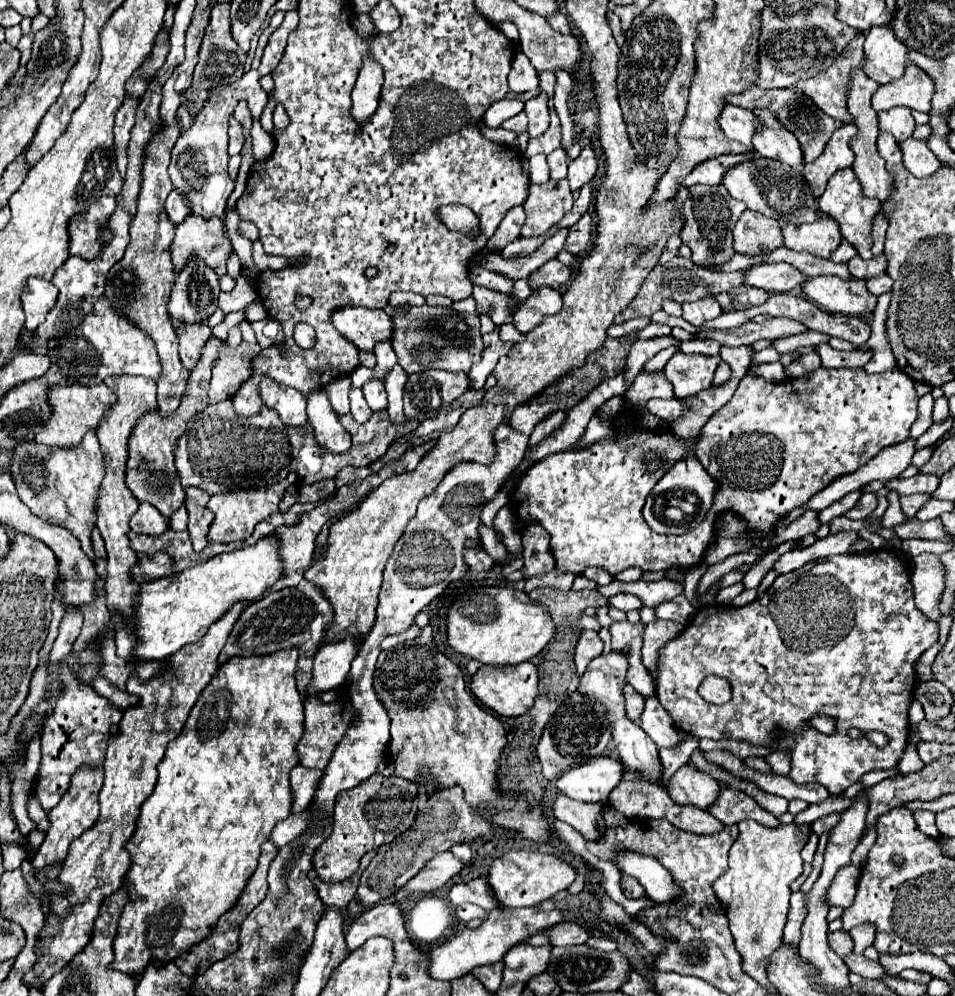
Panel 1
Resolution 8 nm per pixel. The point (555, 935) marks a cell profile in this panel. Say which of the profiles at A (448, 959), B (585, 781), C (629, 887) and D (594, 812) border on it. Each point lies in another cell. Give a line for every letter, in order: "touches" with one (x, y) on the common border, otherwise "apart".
A: touches (552, 925)
B: apart
C: apart
D: apart

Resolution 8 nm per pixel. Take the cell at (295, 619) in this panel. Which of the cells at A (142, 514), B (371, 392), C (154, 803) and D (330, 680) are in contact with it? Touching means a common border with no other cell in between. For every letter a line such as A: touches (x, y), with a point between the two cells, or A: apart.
A: apart
B: apart
C: touches (270, 654)
D: touches (311, 670)

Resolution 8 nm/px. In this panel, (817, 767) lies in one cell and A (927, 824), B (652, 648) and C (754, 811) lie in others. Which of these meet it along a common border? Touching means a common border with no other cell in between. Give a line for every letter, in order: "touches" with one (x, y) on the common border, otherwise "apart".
A: apart
B: touches (663, 647)
C: apart

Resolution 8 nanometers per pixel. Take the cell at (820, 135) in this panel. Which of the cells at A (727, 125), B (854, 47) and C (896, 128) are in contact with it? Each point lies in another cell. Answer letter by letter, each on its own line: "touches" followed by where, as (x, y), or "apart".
A: touches (738, 105)
B: touches (816, 106)
C: apart

